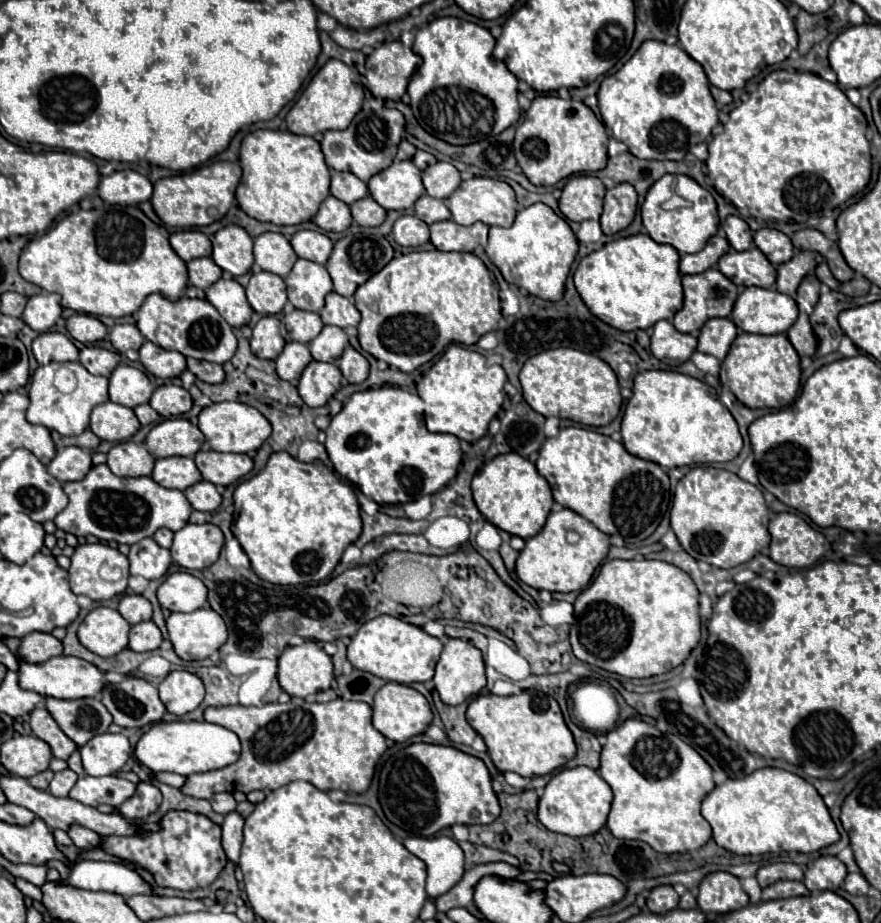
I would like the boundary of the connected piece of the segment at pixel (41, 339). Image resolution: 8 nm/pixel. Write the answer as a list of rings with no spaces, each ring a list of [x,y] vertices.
[[[40,333],[32,341],[32,353],[40,365],[46,365],[50,361],[76,361],[78,349],[76,345],[62,333]]]

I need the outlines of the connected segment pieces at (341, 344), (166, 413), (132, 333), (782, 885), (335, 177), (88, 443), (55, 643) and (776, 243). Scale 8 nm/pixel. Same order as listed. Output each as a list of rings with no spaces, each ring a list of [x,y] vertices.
[[[326,325],[316,339],[308,343],[308,349],[316,361],[328,361],[336,363],[348,345],[348,335],[340,327]]]
[[[162,385],[152,393],[150,399],[152,409],[156,409],[162,417],[172,417],[172,415],[182,415],[188,413],[192,407],[192,397],[184,387],[178,385]]]
[[[124,323],[124,325],[114,325],[110,331],[110,341],[116,347],[118,353],[126,353],[128,349],[140,349],[140,345],[144,343],[142,333],[138,331],[136,325]]]
[[[776,881],[762,889],[762,901],[774,901],[774,899],[788,899],[796,895],[808,895],[808,889],[802,881]]]
[[[332,171],[332,185],[330,185],[330,193],[344,201],[346,205],[352,205],[354,201],[362,199],[368,195],[368,187],[364,181],[360,181],[356,175],[352,173],[338,173]]]
[[[86,429],[84,433],[80,433],[76,437],[62,437],[62,443],[64,445],[76,445],[76,447],[82,447],[82,449],[96,449],[100,439],[90,429]]]
[[[30,633],[22,639],[16,655],[30,663],[44,663],[62,655],[62,643],[50,633]]]
[[[760,229],[760,231],[756,231],[754,233],[754,243],[768,257],[768,261],[772,261],[772,265],[786,263],[794,255],[792,241],[784,233],[780,233],[776,229]]]

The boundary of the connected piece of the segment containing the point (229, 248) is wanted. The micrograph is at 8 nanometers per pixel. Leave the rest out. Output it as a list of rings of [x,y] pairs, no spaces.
[[[226,225],[212,237],[214,263],[236,275],[244,275],[250,271],[254,257],[252,257],[252,237],[238,225]]]

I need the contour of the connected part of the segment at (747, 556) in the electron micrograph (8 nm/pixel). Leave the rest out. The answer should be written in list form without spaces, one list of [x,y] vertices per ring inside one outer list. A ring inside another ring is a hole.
[[[694,467],[676,485],[670,509],[670,527],[682,549],[696,561],[702,561],[702,551],[704,561],[720,569],[732,569],[750,561],[770,543],[768,521],[770,511],[762,491],[730,471],[716,467]]]

